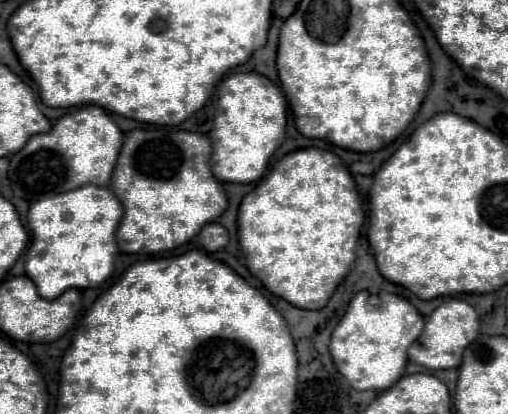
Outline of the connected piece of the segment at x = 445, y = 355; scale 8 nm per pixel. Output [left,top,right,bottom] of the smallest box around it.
[408,298,480,370]

